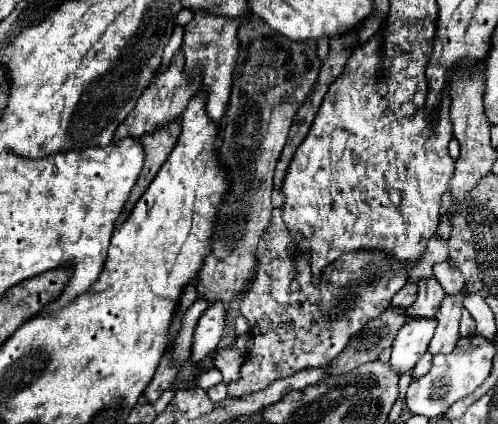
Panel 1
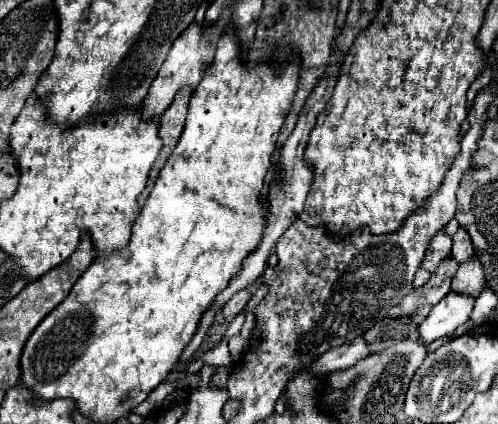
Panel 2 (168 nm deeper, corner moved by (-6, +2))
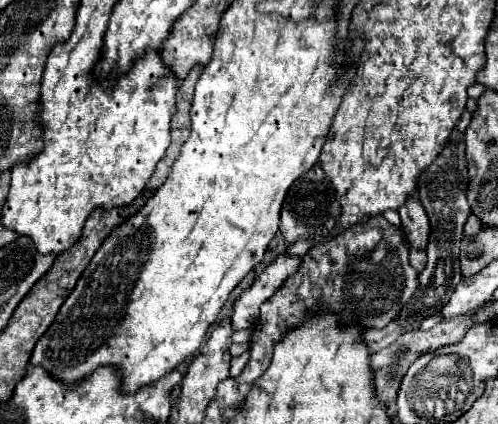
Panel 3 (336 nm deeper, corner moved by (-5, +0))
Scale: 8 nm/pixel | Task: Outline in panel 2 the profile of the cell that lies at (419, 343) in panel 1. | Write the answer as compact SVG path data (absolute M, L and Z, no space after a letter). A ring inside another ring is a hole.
M449 292L443 298L443 302L439 302L435 310L431 310L431 314L419 326L423 344L429 344L441 336L455 332L455 328L459 328L461 324L469 320L473 306L475 306L475 298L457 294L457 292Z

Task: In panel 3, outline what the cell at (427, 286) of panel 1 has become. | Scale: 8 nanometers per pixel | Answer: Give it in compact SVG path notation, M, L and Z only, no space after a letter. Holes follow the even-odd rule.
M408 198L404 206L398 208L402 218L402 230L406 232L406 240L412 248L424 250L430 236L430 220L426 220L426 212L420 202Z

